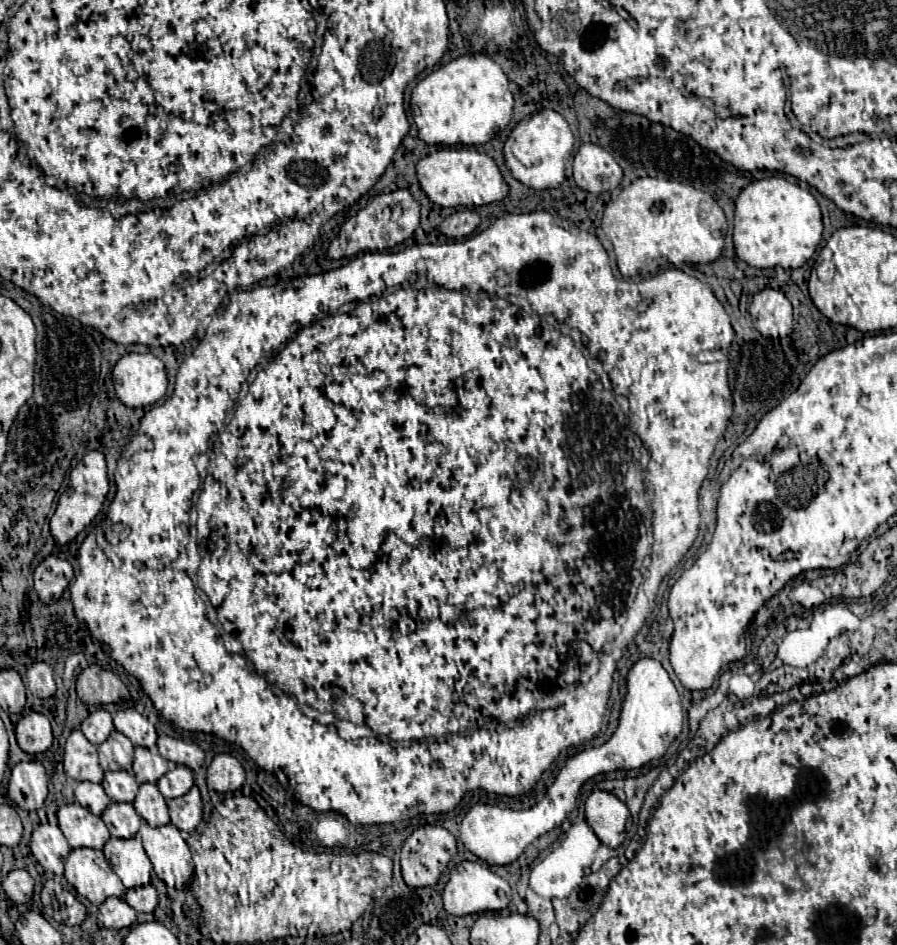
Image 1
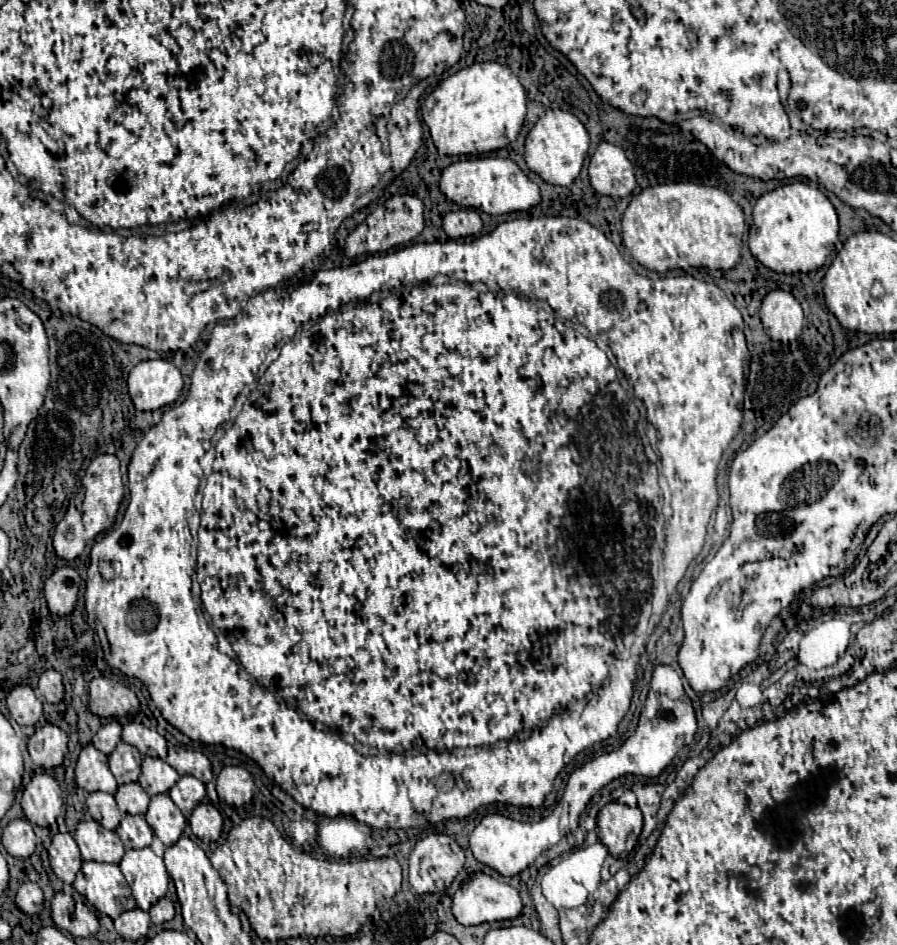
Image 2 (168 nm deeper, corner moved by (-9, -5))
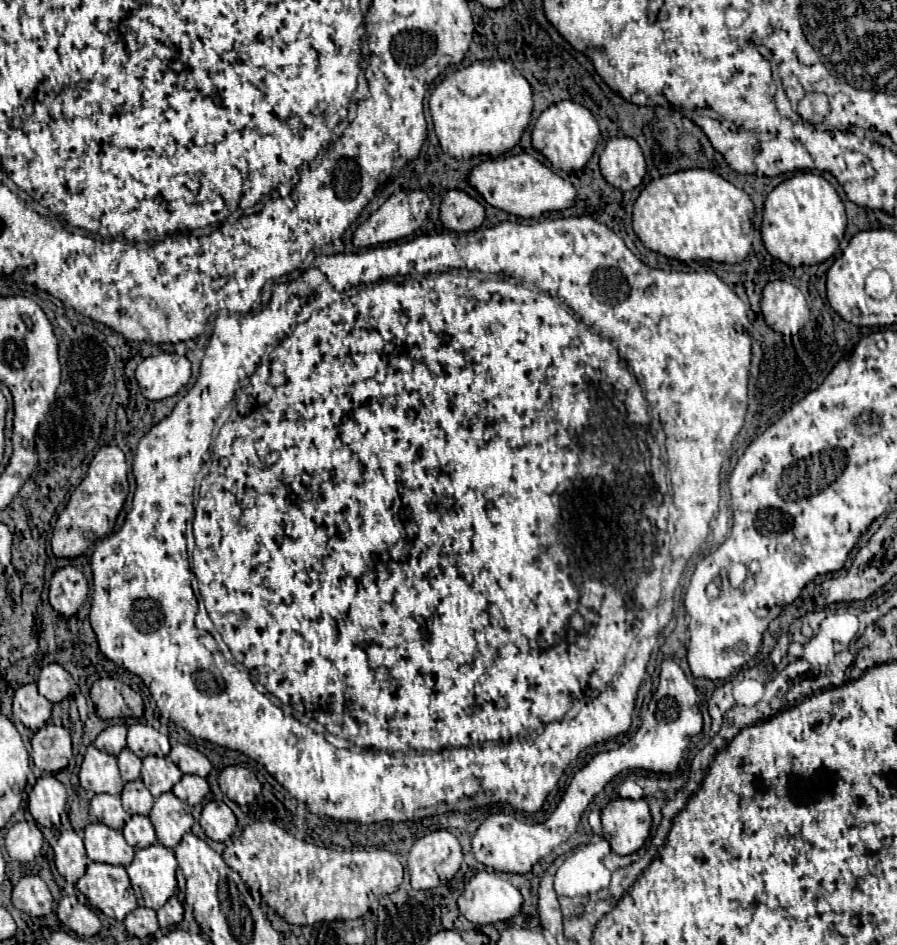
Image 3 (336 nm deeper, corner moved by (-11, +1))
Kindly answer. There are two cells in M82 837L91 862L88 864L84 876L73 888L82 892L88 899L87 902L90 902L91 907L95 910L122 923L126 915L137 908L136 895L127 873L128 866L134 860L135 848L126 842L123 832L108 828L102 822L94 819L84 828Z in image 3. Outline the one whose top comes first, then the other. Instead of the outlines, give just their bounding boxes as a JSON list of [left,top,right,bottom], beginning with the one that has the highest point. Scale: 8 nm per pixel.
[[83,819,135,866],[73,861,137,923]]

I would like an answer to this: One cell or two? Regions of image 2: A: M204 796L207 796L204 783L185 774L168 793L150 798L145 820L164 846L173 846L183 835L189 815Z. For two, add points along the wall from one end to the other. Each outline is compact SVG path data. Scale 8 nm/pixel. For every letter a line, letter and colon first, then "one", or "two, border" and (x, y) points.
A: two, border (167, 793), (171, 801), (187, 818)

